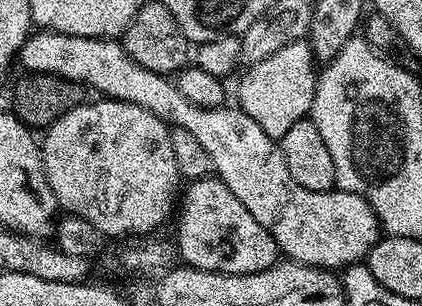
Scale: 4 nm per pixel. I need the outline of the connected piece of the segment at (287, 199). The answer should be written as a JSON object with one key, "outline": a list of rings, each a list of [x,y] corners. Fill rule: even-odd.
{"outline":[[[37,30],[21,48],[19,64],[20,60],[26,73],[42,72],[48,76],[61,76],[64,80],[74,80],[86,89],[94,88],[102,97],[138,104],[151,110],[151,114],[155,114],[166,124],[187,130],[203,145],[203,150],[207,150],[217,179],[225,183],[227,190],[231,190],[231,194],[235,194],[235,198],[239,198],[243,206],[247,206],[251,218],[255,218],[255,222],[259,222],[259,226],[263,226],[263,230],[271,234],[282,257],[315,268],[341,270],[348,265],[364,261],[369,251],[377,245],[383,229],[377,222],[375,210],[371,210],[368,200],[361,193],[344,190],[320,192],[307,190],[307,186],[299,186],[299,182],[291,178],[291,170],[287,170],[287,162],[281,153],[280,143],[263,134],[263,130],[259,130],[259,125],[251,118],[247,118],[245,112],[236,106],[200,108],[187,102],[187,98],[183,98],[183,94],[169,76],[160,76],[132,60],[124,43],[100,36],[68,36],[62,32]]]}

